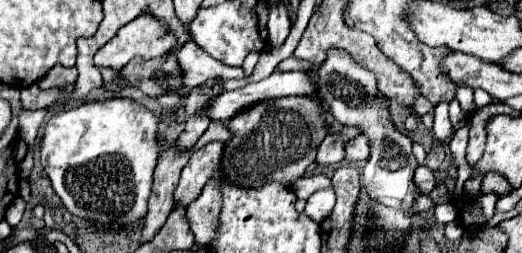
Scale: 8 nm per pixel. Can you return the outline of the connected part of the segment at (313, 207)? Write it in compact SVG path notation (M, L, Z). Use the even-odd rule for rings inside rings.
M325 188L325 190L317 190L309 200L307 200L307 208L305 214L309 218L313 218L317 224L321 224L321 218L327 218L333 212L335 206L335 190L333 188Z

